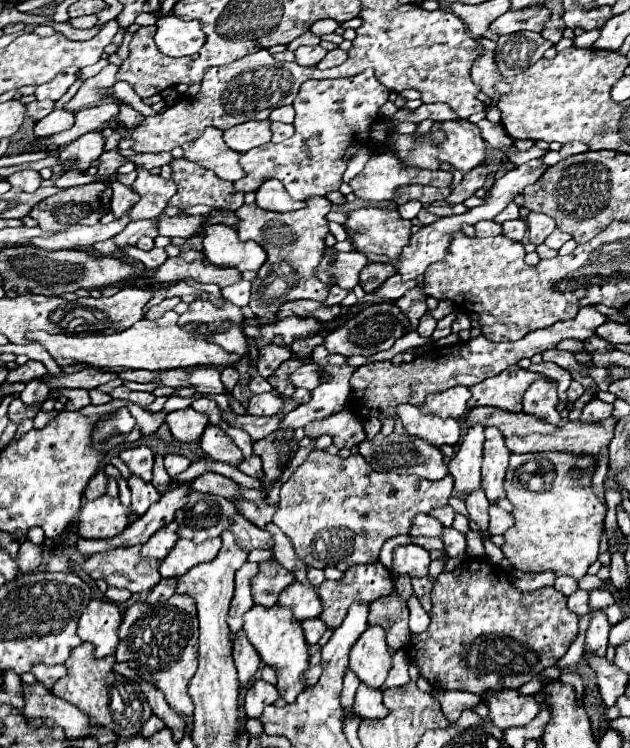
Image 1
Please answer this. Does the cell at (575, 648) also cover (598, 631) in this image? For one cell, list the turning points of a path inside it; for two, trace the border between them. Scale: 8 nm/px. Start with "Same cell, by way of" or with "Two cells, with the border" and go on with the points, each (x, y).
Two cells, with the border (585, 650), (585, 640), (586, 633), (589, 627), (590, 614)

